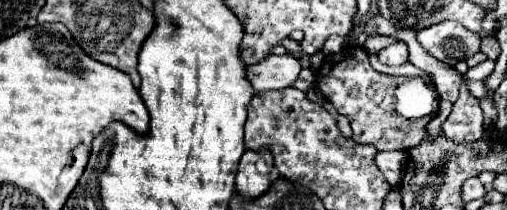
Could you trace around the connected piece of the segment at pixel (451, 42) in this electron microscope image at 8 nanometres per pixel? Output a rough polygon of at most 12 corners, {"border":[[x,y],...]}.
{"border":[[441,22],[417,32],[419,44],[455,66],[479,52],[481,38]]}

